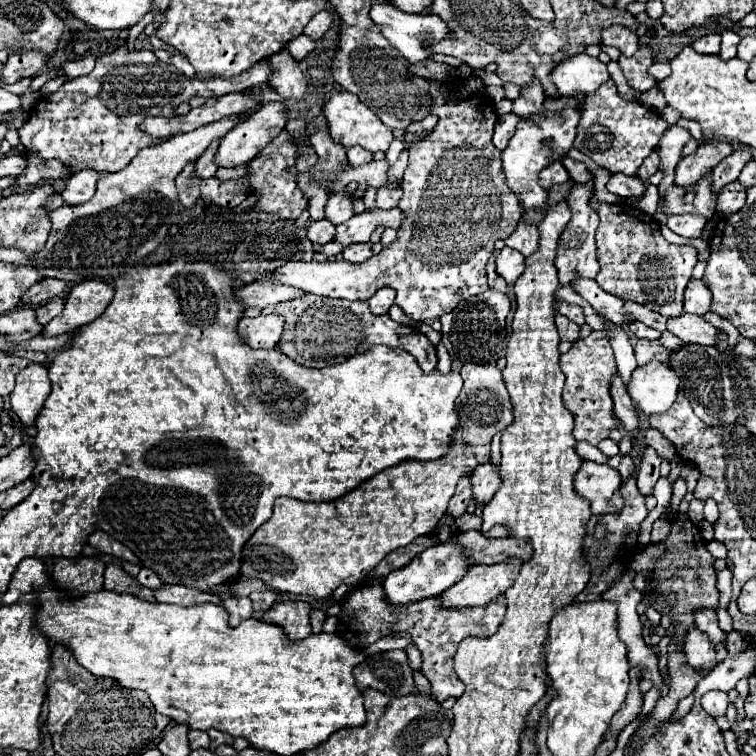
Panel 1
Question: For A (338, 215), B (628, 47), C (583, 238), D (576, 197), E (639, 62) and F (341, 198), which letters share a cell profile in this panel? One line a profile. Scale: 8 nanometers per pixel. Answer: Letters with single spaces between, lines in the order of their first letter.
A F
B
C D
E

